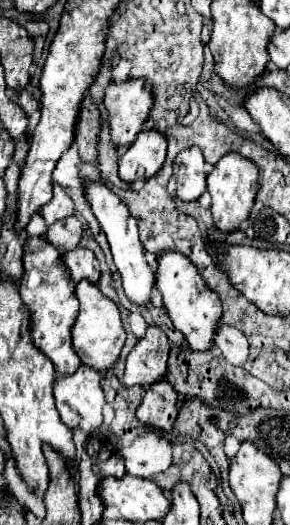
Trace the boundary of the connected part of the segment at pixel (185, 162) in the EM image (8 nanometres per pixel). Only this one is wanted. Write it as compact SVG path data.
M190 147L178 153L174 161L176 191L182 201L196 201L206 191L204 157L198 147Z

